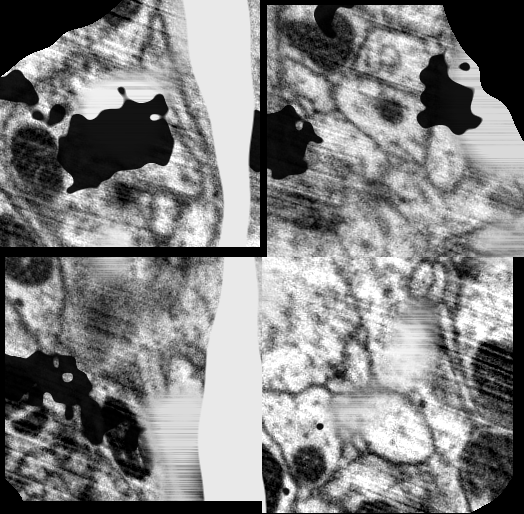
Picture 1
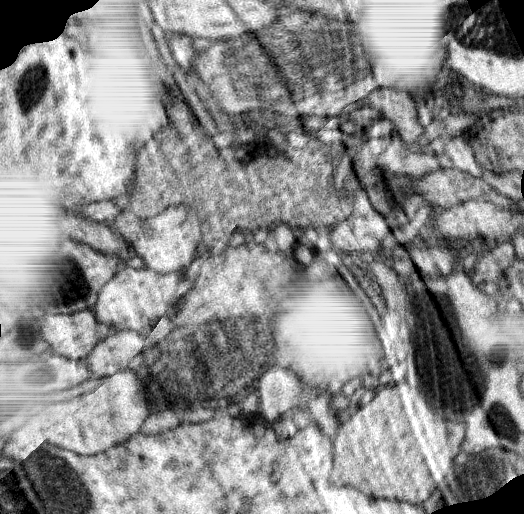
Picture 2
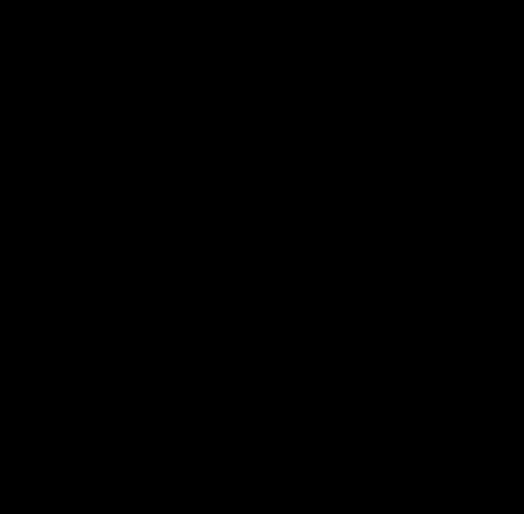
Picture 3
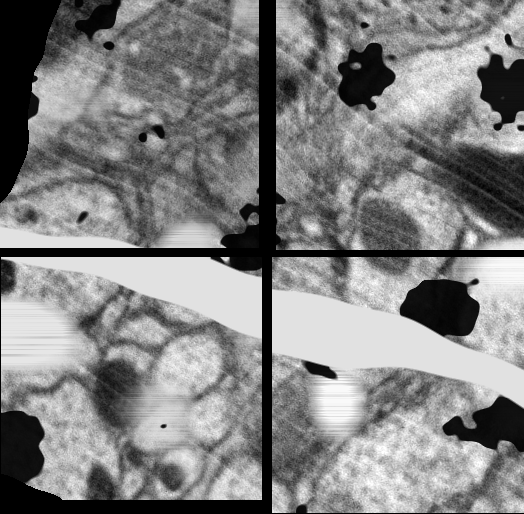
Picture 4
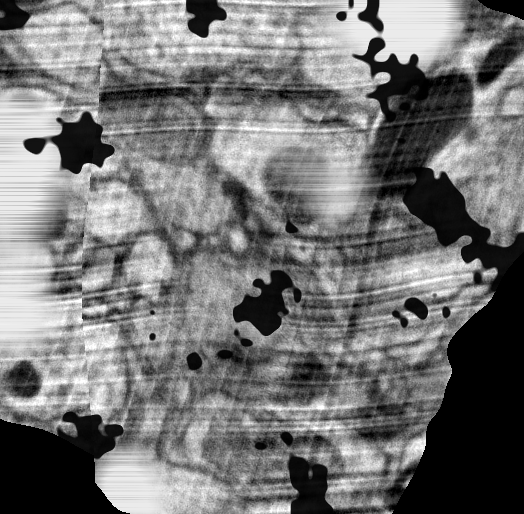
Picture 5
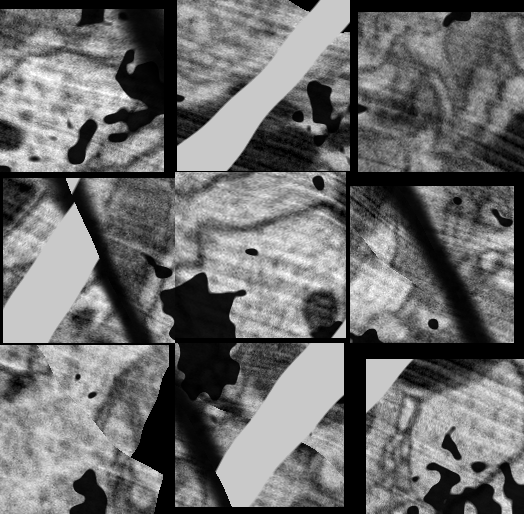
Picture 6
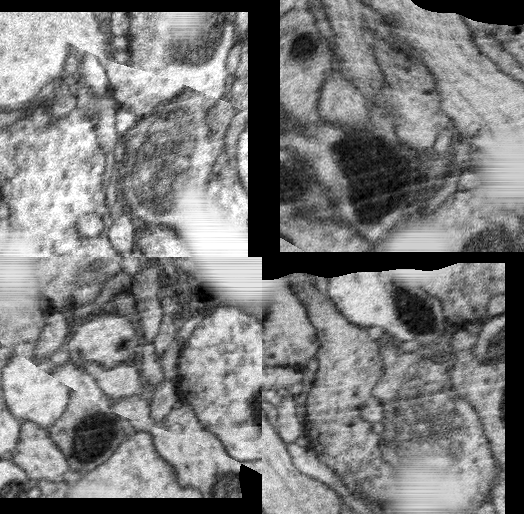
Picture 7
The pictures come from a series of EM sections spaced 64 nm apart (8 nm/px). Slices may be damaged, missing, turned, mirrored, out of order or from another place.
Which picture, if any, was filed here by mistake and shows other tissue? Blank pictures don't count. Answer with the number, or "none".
1

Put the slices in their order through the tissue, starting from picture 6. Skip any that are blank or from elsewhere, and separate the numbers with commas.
6, 2, 5, 4, 7

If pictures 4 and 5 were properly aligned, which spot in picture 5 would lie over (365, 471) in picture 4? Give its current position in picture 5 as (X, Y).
(167, 40)

